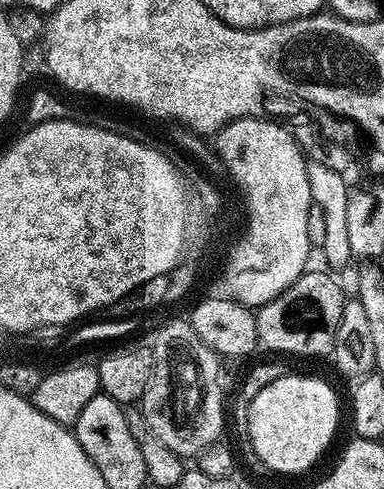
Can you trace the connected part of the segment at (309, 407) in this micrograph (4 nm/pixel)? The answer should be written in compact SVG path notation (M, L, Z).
M285 375L269 381L268 384L262 387L262 391L258 391L258 395L254 395L252 401L247 402L246 408L248 410L248 430L250 431L250 443L254 447L254 451L258 455L261 466L266 470L273 469L276 473L304 473L324 452L328 449L328 444L332 441L332 436L336 433L336 428L340 425L340 401L336 398L336 393L323 381L320 377L291 377Z

